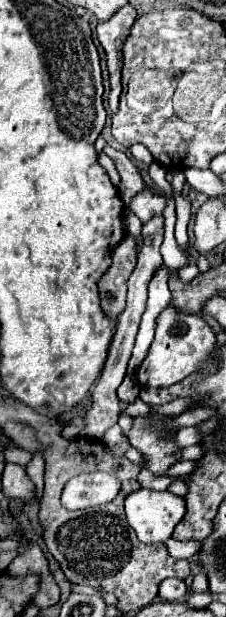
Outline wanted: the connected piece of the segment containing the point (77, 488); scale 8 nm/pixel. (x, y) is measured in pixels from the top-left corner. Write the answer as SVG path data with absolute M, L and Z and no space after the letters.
M90 472L74 476L64 492L62 504L68 510L82 510L92 506L104 506L112 502L122 488L122 482L108 472Z

